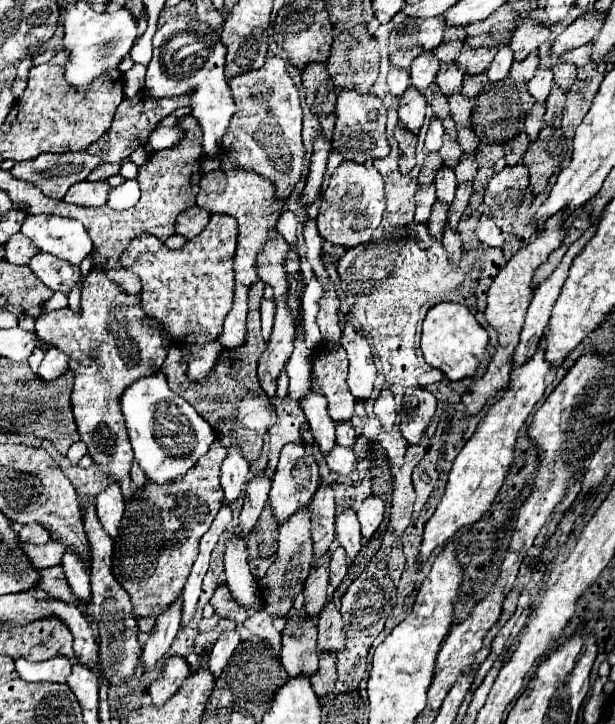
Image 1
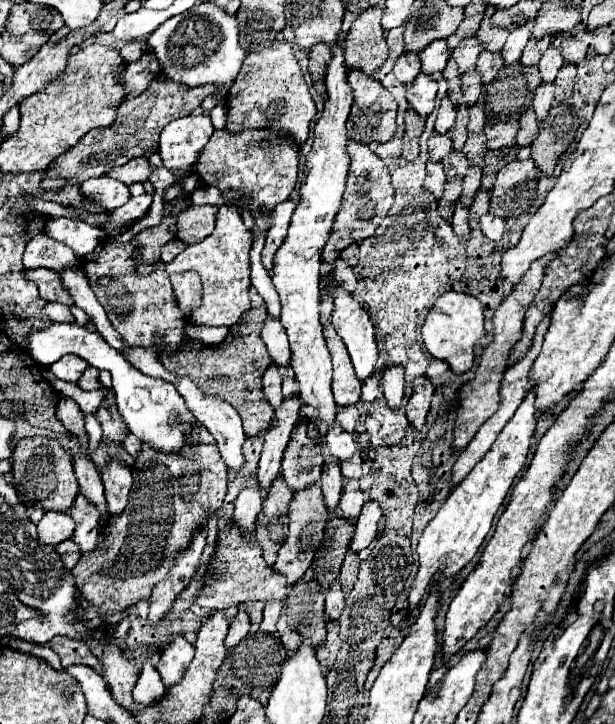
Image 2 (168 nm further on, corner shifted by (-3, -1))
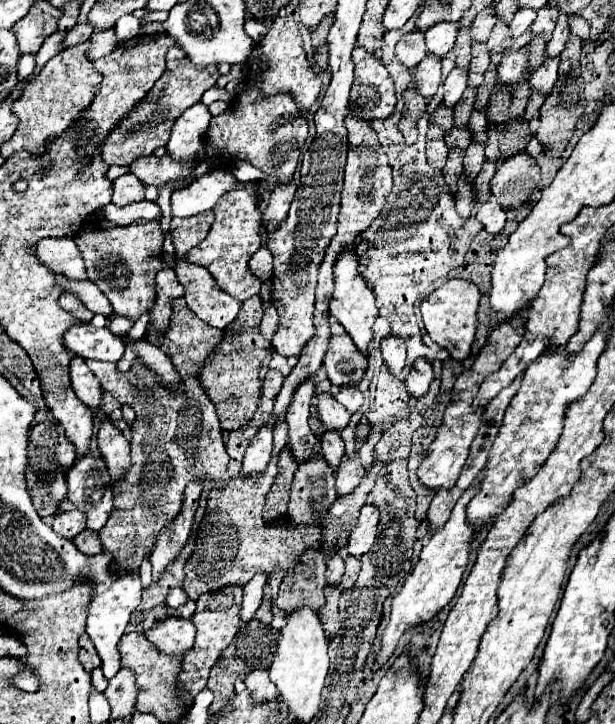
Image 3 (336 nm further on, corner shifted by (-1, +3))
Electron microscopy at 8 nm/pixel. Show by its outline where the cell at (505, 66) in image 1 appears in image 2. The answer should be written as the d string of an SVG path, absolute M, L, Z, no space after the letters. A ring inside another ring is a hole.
M527 25L517 27L517 29L513 29L513 31L509 33L507 43L505 43L505 47L503 47L503 59L505 59L505 63L507 63L507 65L511 65L511 63L517 63L517 61L519 61L521 51L523 51L525 43L529 41L529 37L531 37L531 31L529 31L529 27L527 27Z

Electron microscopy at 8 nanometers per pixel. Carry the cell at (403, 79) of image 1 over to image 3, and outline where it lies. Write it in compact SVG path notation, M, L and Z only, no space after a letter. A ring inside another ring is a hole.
M413 31L409 35L405 35L397 45L395 45L395 57L397 61L407 67L407 69L415 69L423 57L427 55L425 51L425 41L423 41L423 33Z

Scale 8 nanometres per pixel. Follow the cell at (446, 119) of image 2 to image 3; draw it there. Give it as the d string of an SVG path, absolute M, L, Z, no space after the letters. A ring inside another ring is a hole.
M455 67L455 69L447 75L443 87L445 87L445 97L443 97L445 107L455 107L455 105L461 101L463 91L467 89L467 71Z

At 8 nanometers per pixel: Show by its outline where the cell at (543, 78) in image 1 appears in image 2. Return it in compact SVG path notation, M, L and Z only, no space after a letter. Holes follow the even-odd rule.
M555 47L547 49L547 51L543 53L539 65L537 65L539 71L541 71L541 79L543 79L543 81L555 81L555 75L557 75L557 71L561 69L563 63L565 63L565 61L563 61L563 55L561 55L559 49L555 49Z

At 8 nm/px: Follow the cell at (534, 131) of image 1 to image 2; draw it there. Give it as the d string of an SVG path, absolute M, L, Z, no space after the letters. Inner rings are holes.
M541 83L535 91L535 97L533 97L533 109L539 117L539 121L543 121L545 113L549 111L551 107L551 101L553 101L553 91L555 91L555 83Z

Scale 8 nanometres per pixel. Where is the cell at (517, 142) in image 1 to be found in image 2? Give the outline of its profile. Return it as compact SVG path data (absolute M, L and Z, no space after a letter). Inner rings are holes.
M527 107L527 111L521 115L521 129L517 133L517 145L519 147L527 147L535 141L537 137L537 117L535 117L535 111L531 111L531 107Z

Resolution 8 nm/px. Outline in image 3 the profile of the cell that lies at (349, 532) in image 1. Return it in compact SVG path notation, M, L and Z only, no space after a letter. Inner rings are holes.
M345 461L345 463L337 469L337 473L335 473L339 497L345 497L345 495L353 493L353 489L361 483L363 475L365 475L365 469L363 469L359 463L355 463L355 461Z

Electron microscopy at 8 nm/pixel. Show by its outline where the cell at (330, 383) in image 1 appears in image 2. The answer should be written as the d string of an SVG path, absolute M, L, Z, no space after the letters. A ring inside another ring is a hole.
M329 325L325 327L325 343L333 361L333 397L339 407L357 405L361 395L361 383L355 375L353 363L343 347L343 339L339 339L337 331Z

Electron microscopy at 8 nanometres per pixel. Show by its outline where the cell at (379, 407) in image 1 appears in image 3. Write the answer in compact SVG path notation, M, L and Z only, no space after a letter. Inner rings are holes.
M389 335L381 341L379 349L381 349L383 363L389 367L389 373L397 377L405 367L405 345L403 345L403 341L395 335Z

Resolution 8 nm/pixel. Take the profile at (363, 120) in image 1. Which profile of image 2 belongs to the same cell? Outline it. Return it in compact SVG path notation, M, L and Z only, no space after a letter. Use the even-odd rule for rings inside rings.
M351 71L349 73L349 85L353 87L353 109L347 121L347 133L351 139L363 141L369 147L375 147L377 143L385 143L395 133L395 115L397 115L397 101L393 95L373 77L363 75L363 71Z

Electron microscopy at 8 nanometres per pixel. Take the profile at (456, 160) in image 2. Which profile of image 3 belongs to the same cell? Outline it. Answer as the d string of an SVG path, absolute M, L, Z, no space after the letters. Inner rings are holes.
M453 127L445 133L445 143L449 149L461 149L465 151L471 145L471 135L467 127Z

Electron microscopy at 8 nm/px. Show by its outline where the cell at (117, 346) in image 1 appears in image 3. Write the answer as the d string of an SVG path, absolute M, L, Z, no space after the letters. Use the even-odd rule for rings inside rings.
M91 219L91 221L87 221L83 227L81 227L81 231L75 235L75 243L77 243L77 247L79 247L79 251L81 251L81 255L83 255L83 259L85 259L85 269L87 269L87 279L89 281L93 281L93 283L97 283L97 287L101 287L101 291L103 291L103 295L111 301L111 307L113 307L113 311L115 311L115 315L121 315L121 317L127 317L127 319L131 319L131 321L137 321L143 313L147 313L151 307L153 307L153 303L155 303L155 297L157 297L157 285L155 285L155 275L157 275L157 269L163 269L163 261L161 261L161 247L163 247L163 231L161 231L161 225L157 223L157 221L145 221L145 219L139 219L139 221L143 221L143 223L131 223L129 227L117 227L117 225L111 225L111 223L105 223L105 219Z

